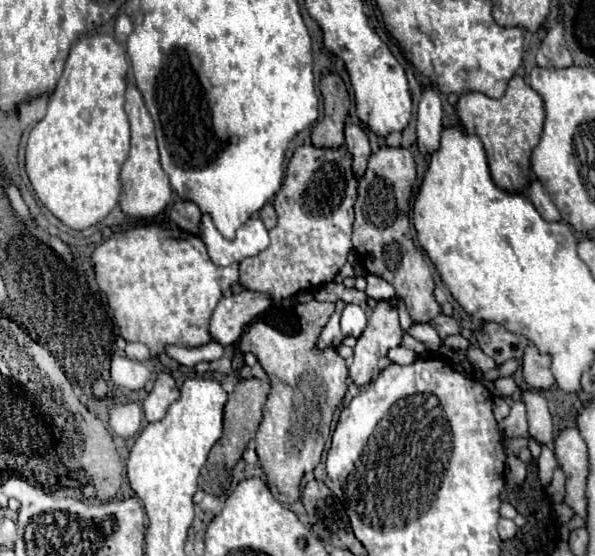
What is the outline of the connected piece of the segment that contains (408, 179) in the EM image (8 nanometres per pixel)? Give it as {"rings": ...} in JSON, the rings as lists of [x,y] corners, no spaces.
{"rings":[[[383,146],[377,154],[371,156],[365,176],[359,178],[359,188],[357,188],[359,198],[355,202],[355,224],[353,224],[353,246],[357,250],[357,256],[363,264],[363,268],[369,274],[387,280],[395,288],[395,294],[397,294],[397,298],[401,298],[405,302],[411,320],[413,322],[429,322],[437,314],[441,314],[441,306],[437,304],[437,300],[433,296],[435,282],[433,282],[431,270],[425,264],[423,254],[415,250],[413,236],[409,230],[411,228],[409,226],[409,200],[411,200],[411,190],[413,190],[415,180],[417,180],[417,168],[415,168],[415,160],[409,150]]]}

